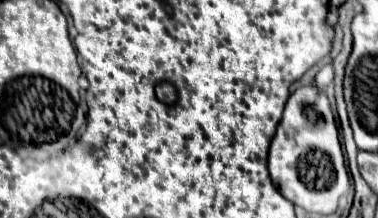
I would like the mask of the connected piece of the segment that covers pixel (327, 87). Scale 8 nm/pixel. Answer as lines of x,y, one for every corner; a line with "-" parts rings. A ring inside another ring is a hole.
332,63
324,65
324,67
318,71
318,75
316,75
316,85
318,85
320,89
324,89
324,91
328,93
328,97
332,99
332,95
334,95
334,67
332,67

